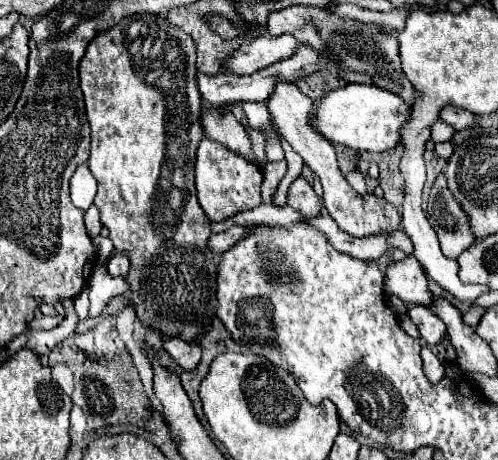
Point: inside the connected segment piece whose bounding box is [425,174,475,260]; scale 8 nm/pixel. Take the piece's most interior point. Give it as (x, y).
(443, 212)

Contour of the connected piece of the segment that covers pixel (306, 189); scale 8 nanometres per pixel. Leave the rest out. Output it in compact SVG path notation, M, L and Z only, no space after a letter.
M301 176L289 187L287 204L297 212L301 212L305 218L319 216L319 210L323 208L321 200L313 192L311 184Z

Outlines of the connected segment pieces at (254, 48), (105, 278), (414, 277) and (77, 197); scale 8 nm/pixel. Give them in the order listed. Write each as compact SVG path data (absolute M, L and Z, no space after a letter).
M281 34L277 38L273 36L247 38L239 52L235 52L233 58L225 62L225 66L233 74L253 74L261 68L267 68L269 64L291 58L299 46L301 46L299 40L293 38L291 34Z
M97 266L93 270L93 276L89 278L89 316L99 316L103 312L103 308L107 306L107 302L119 294L123 294L127 290L127 284L123 280L123 276L111 276L107 272L107 268Z
M405 256L401 262L389 268L385 276L385 290L399 296L407 306L429 306L433 300L425 270L415 256Z
M83 164L71 176L71 200L79 210L89 210L93 206L93 198L97 194L97 182L89 168Z

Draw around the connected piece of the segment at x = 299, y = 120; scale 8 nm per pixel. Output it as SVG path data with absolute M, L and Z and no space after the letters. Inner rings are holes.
M279 82L279 86L275 88L275 94L271 94L271 98L267 100L267 108L273 116L273 122L279 130L279 134L305 160L305 164L313 170L313 174L319 176L319 180L323 184L323 192L325 192L323 204L341 230L345 230L353 236L359 236L359 238L367 238L367 236L375 236L375 234L393 234L401 228L401 214L393 204L389 204L385 198L377 198L373 194L357 194L349 186L349 182L345 180L345 176L339 170L337 156L335 156L331 142L327 142L323 136L319 136L319 132L311 126L311 120L315 118L315 102L311 98L307 98L295 84Z

